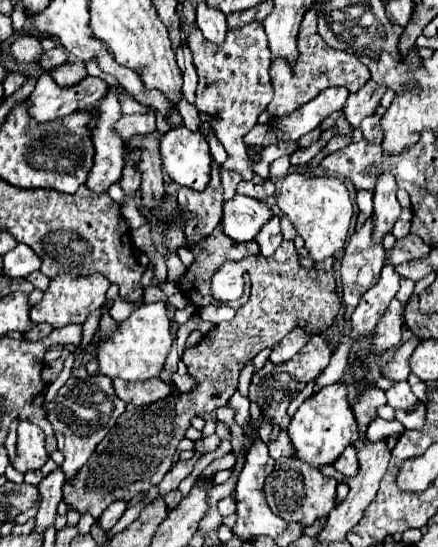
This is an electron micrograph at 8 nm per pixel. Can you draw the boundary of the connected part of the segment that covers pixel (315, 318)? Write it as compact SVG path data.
M282 241L270 257L246 257L242 265L252 279L248 303L236 311L232 321L216 325L196 347L185 349L182 354L181 360L186 363L188 373L196 377L198 387L190 393L170 395L148 407L128 407L118 417L114 429L98 443L98 449L92 453L86 467L80 469L74 479L66 481L62 489L66 507L76 509L78 513L90 513L98 519L114 501L130 501L140 495L140 491L158 485L172 467L178 443L190 427L190 419L212 413L228 403L238 387L240 369L248 359L256 357L262 349L276 345L296 325L306 327L308 333L322 333L338 315L340 301L332 271L304 269L298 263L292 241Z

